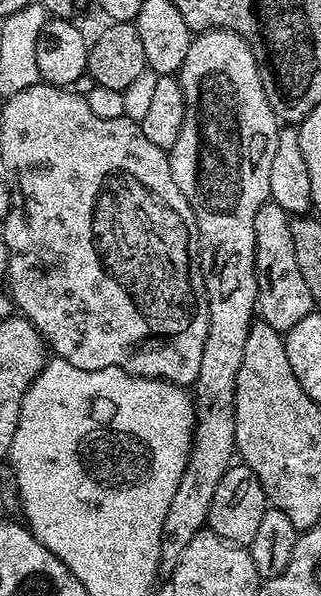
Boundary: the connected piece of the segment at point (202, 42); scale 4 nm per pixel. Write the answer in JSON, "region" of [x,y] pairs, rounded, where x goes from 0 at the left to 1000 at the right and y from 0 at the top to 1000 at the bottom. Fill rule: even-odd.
{"region":[[[660,47],[651,54],[620,54],[595,65],[586,97],[573,97],[567,117],[561,122],[561,139],[573,171],[579,173],[579,190],[573,191],[573,211],[561,215],[561,232],[548,232],[548,245],[523,250],[530,277],[536,279],[536,299],[548,299],[548,312],[586,332],[598,346],[598,359],[611,366],[617,381],[617,421],[611,424],[614,441],[623,445],[623,477],[636,485],[642,512],[648,513],[648,567],[636,574],[636,596],[623,601],[623,628],[611,639],[611,710],[604,713],[604,730],[592,748],[592,773],[579,777],[579,794],[561,802],[561,815],[548,829],[536,829],[536,849],[511,869],[505,884],[505,945],[502,958],[517,963],[539,961],[545,946],[573,930],[586,909],[614,893],[632,891],[645,884],[648,849],[660,849],[660,829],[673,829],[673,815],[688,809],[704,787],[720,784],[723,773],[735,765],[729,750],[729,636],[748,621],[748,606],[760,601],[760,574],[773,574],[779,547],[798,535],[798,518],[804,513],[804,461],[791,451],[791,428],[798,426],[798,393],[791,391],[791,374],[798,372],[798,352],[822,346],[841,336],[841,300],[847,299],[847,265],[860,260],[860,245],[866,243],[866,218],[872,203],[857,195],[835,164],[822,158],[822,144],[810,131],[810,117],[773,70],[748,64],[748,57],[713,54],[704,47]]]}

